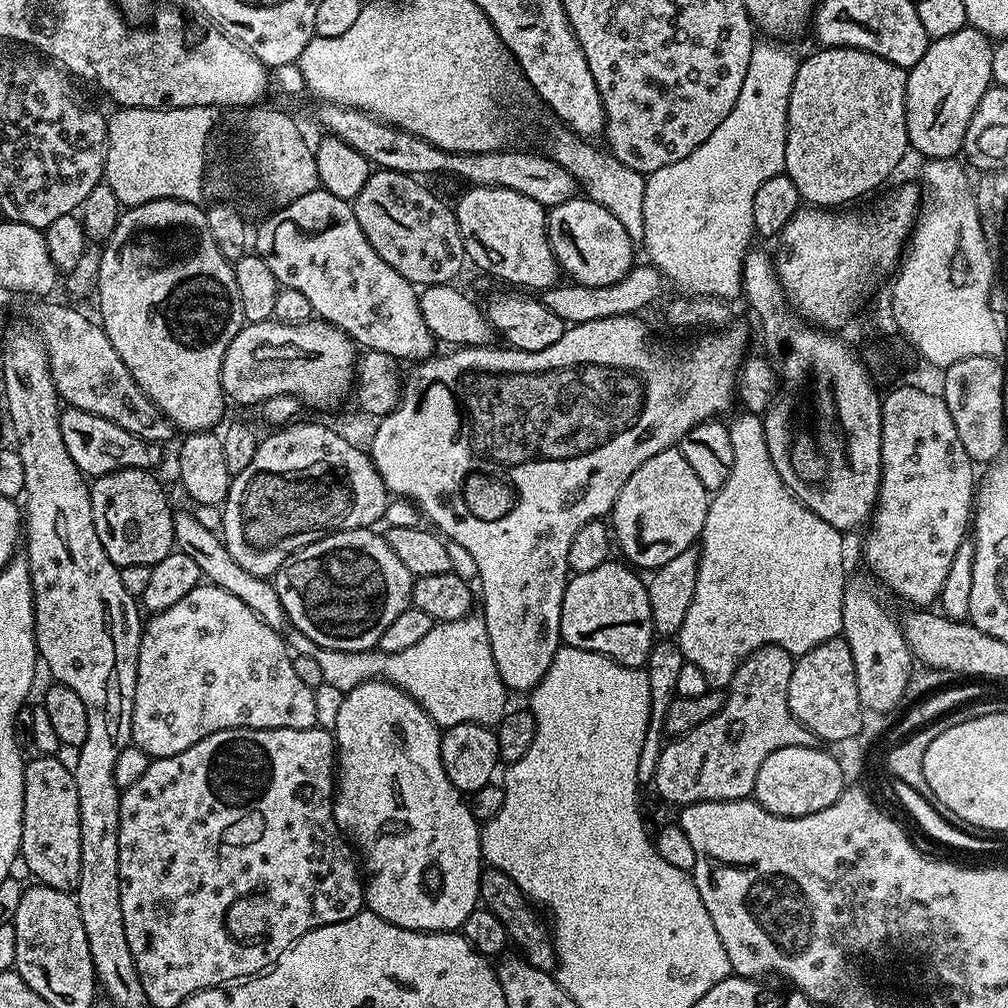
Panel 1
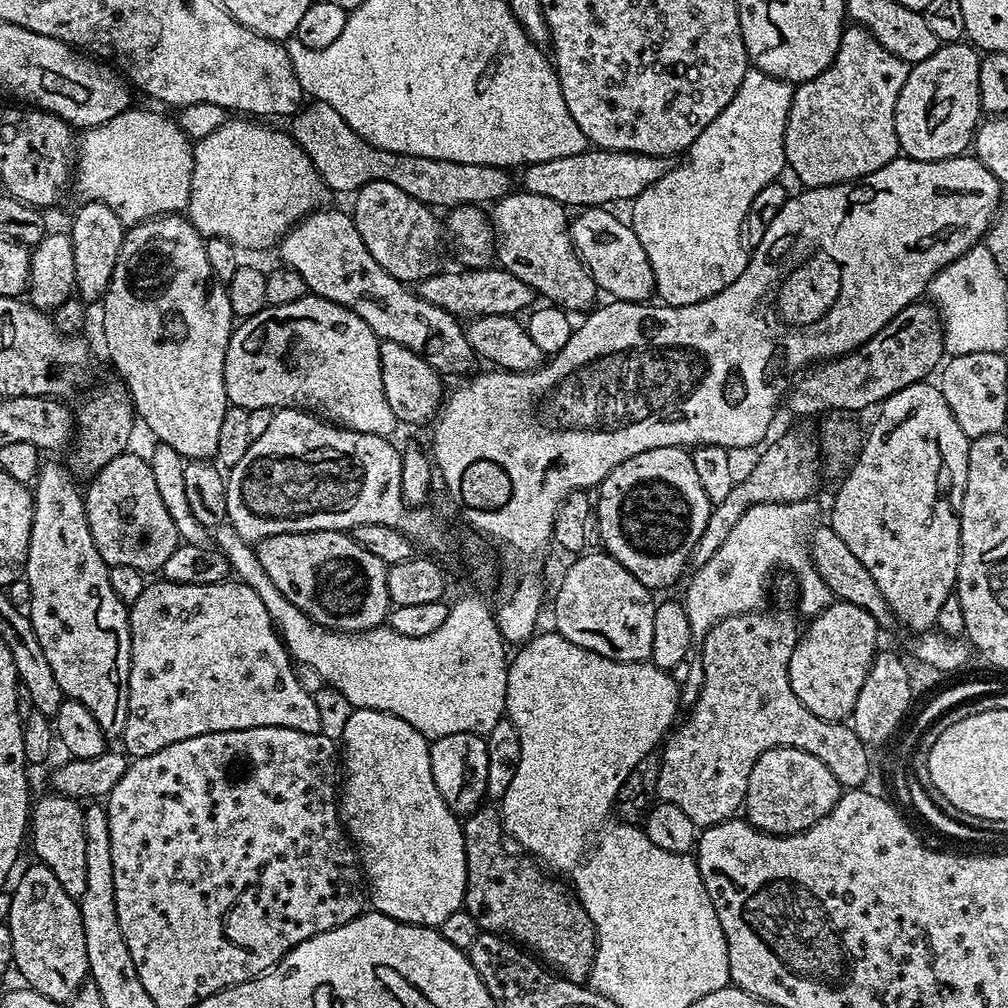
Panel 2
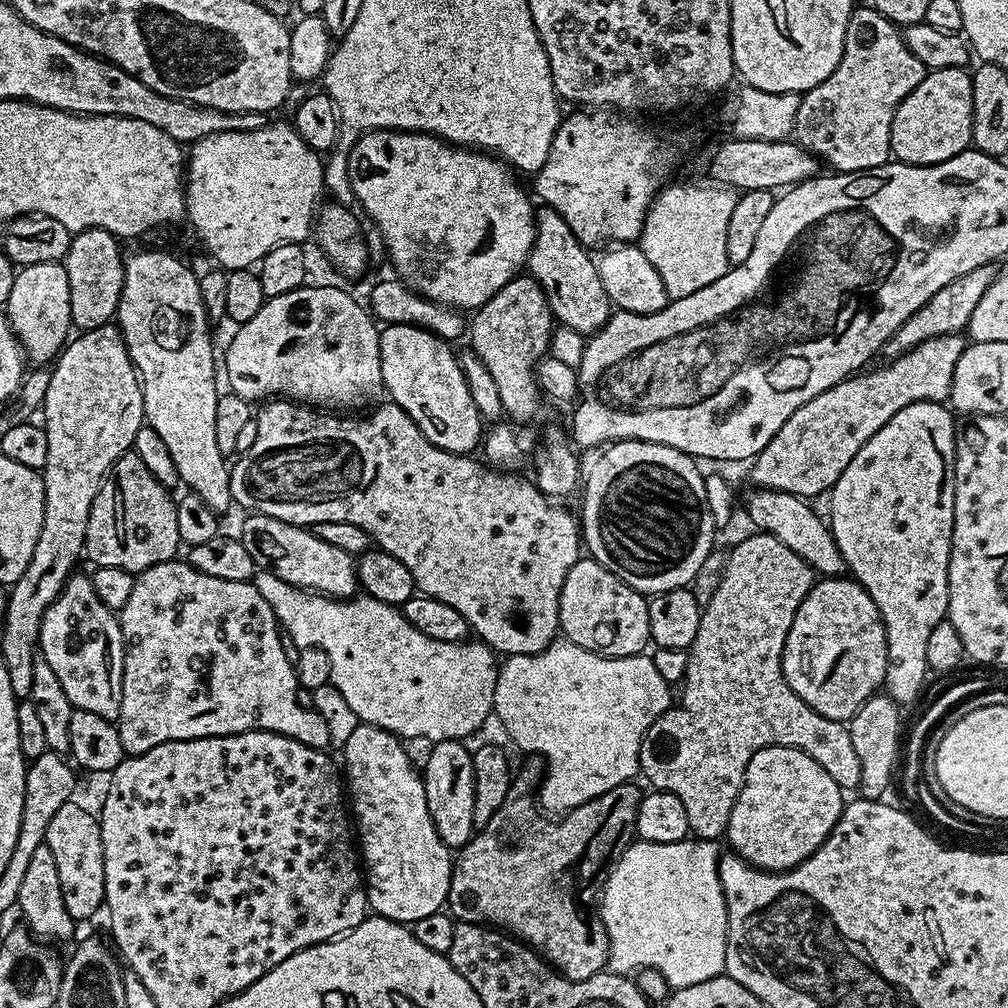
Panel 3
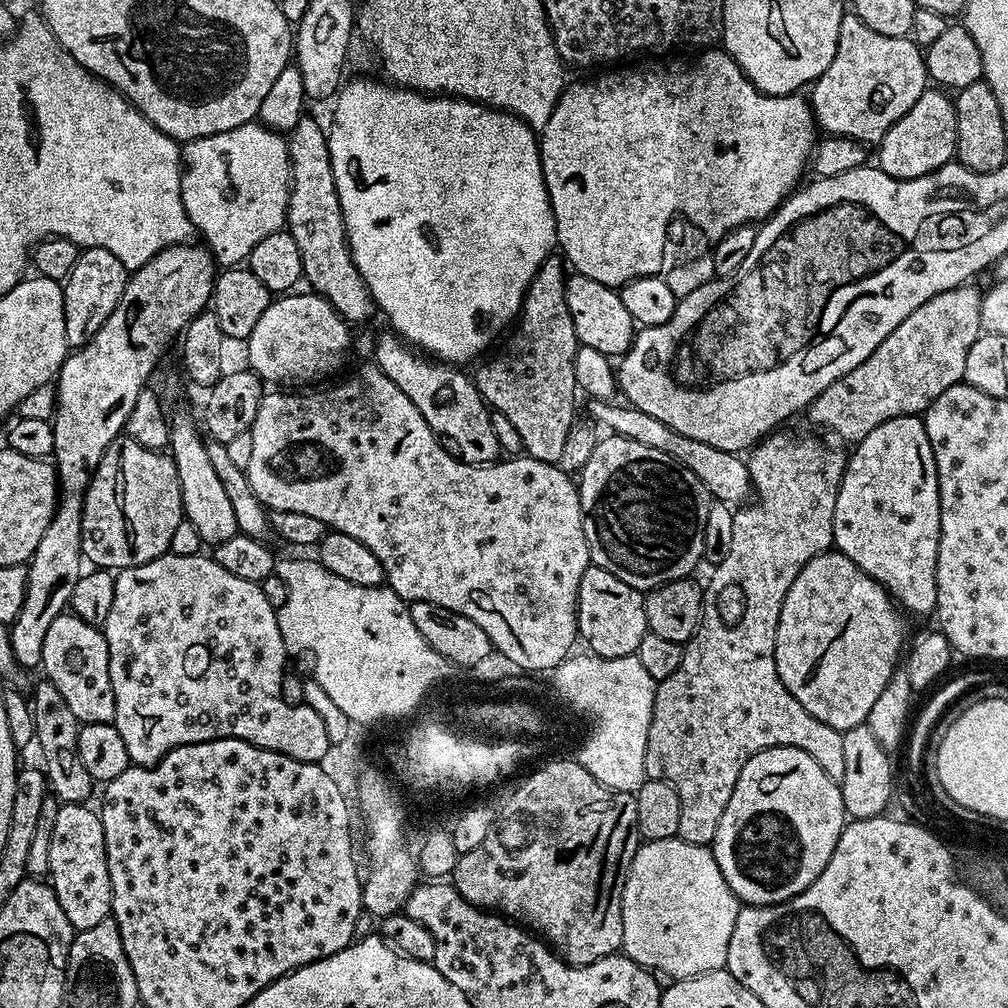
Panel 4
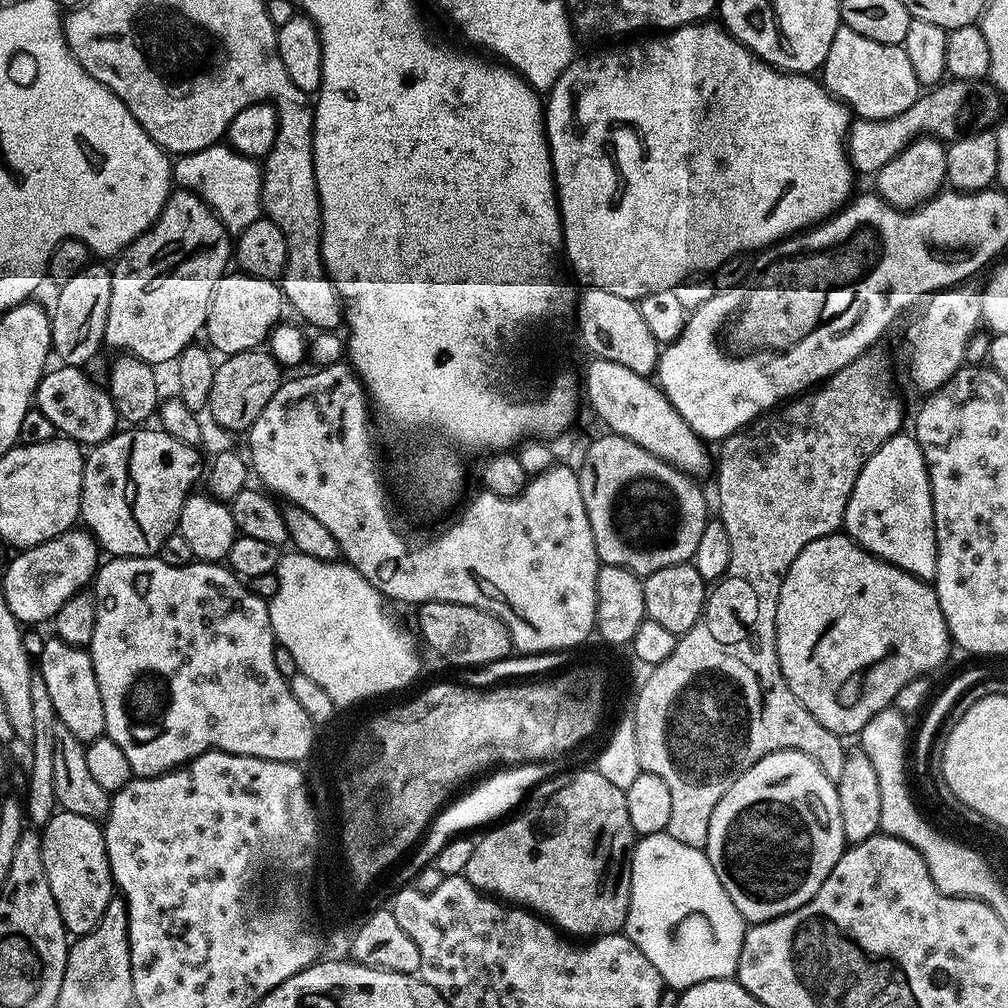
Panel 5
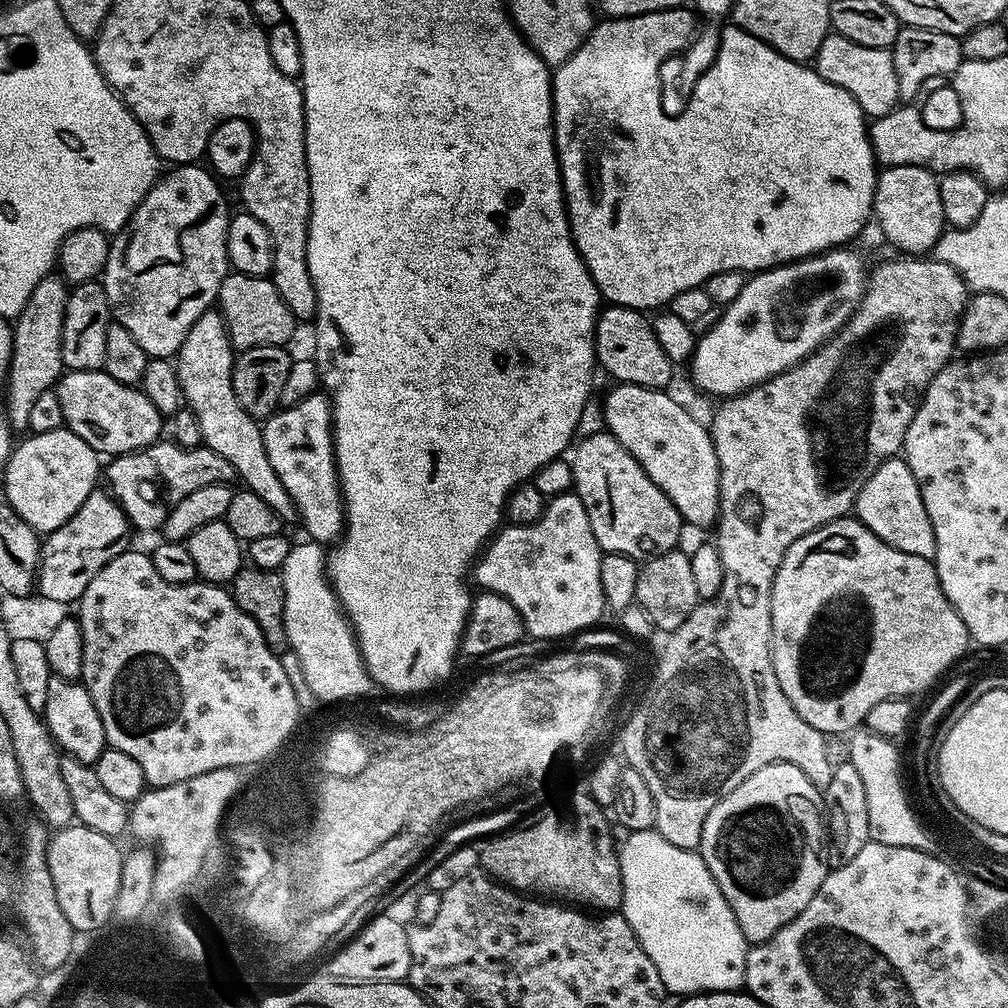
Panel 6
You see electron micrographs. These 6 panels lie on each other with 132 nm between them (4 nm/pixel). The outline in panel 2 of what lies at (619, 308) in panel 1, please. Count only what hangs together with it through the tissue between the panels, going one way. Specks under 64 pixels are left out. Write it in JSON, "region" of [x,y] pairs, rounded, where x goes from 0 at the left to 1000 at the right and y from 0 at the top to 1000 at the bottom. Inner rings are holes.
{"region":[[[485,264],[475,268],[455,269],[438,268],[427,276],[416,279],[415,292],[423,300],[442,308],[453,315],[512,313],[523,311],[533,301],[532,289],[522,284],[518,276],[510,276],[510,272],[506,272],[501,266]]]}

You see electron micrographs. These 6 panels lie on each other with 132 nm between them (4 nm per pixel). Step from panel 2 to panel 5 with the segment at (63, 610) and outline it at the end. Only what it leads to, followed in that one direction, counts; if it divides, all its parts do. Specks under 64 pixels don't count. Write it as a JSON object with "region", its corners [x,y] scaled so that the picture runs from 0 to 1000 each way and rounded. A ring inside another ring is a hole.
{"region":[[[51,633],[40,643],[38,669],[50,685],[50,696],[54,696],[56,713],[61,721],[73,728],[84,740],[104,729],[105,704],[101,704],[101,688],[97,688],[97,673],[93,671],[93,657],[86,643],[66,639],[59,633]]]}

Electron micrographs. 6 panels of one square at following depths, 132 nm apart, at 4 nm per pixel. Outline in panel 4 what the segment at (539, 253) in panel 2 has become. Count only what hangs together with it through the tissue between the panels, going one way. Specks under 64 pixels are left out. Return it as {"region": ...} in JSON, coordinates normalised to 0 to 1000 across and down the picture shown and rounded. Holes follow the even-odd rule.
{"region":[[[567,272],[560,279],[562,304],[565,304],[565,315],[569,315],[569,331],[572,338],[580,345],[593,347],[598,353],[614,355],[627,342],[629,319],[621,304],[617,304],[614,289],[597,284],[574,272]]]}

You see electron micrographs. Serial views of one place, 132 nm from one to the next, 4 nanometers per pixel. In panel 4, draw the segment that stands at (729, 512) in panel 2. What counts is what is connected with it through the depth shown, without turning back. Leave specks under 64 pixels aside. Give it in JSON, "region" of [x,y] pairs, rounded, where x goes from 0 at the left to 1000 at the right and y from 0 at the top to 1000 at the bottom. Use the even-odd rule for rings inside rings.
{"region":[[[964,285],[938,288],[895,315],[859,359],[819,383],[813,395],[802,402],[803,419],[813,425],[826,425],[837,437],[852,438],[883,415],[920,409],[935,387],[942,387],[942,383],[955,378],[958,351],[974,331],[974,290]]]}

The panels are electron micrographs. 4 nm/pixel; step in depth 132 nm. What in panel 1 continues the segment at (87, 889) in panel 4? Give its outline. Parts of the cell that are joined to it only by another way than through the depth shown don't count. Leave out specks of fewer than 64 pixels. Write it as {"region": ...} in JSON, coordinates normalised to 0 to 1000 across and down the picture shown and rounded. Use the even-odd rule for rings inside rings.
{"region":[[[37,749],[24,759],[24,803],[22,804],[22,835],[19,852],[24,853],[33,874],[54,883],[70,886],[77,879],[79,866],[79,809],[77,808],[77,780],[75,767],[56,750]]]}

